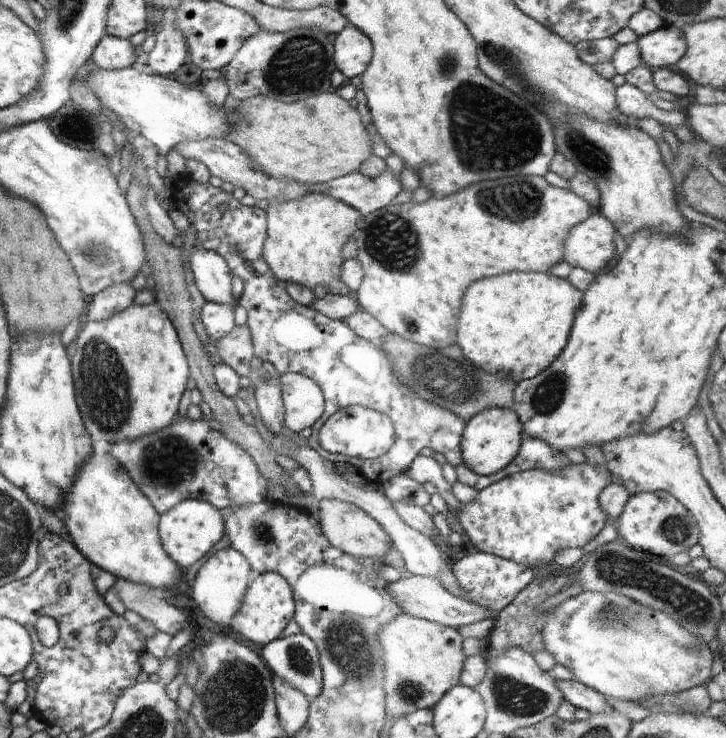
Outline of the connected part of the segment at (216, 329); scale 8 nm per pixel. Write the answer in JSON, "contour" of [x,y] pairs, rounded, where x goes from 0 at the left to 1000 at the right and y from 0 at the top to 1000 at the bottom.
{"contour":[[[285,408],[275,420],[275,434],[292,462],[309,458],[324,444],[324,423],[320,413]]]}

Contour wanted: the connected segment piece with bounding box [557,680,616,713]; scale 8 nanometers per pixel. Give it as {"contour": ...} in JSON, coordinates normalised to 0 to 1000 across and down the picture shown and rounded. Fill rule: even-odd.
{"contour":[[[769,921],[767,932],[774,940],[775,949],[793,959],[807,961],[811,966],[824,966],[825,963],[844,966],[848,963],[828,939],[806,930],[802,924]]]}

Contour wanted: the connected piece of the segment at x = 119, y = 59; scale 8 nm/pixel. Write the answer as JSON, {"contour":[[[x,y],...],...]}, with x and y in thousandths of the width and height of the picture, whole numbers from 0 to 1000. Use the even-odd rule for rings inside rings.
{"contour":[[[146,46],[129,65],[125,81],[138,93],[171,93],[186,84],[185,68],[176,53]]]}

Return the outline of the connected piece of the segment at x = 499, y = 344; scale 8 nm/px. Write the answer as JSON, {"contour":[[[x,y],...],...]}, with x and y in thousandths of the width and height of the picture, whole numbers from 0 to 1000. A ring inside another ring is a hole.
{"contour":[[[707,367],[678,377],[664,377],[647,385],[639,396],[628,439],[627,467],[632,469],[635,480],[649,493],[685,512],[705,515],[711,522],[719,515],[736,514],[780,470],[802,401],[778,378],[756,369]]]}

